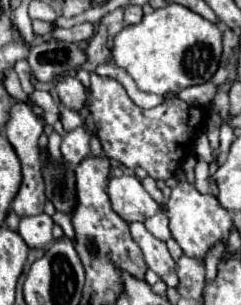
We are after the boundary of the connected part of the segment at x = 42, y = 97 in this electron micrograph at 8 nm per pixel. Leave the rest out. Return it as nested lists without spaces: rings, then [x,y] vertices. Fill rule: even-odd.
[[[33,90],[29,94],[29,100],[27,100],[29,106],[39,106],[43,110],[43,118],[41,122],[43,124],[51,124],[53,122],[53,114],[57,112],[57,118],[59,118],[59,110],[57,110],[57,104],[55,100],[51,98],[49,92],[43,92],[43,90]]]

